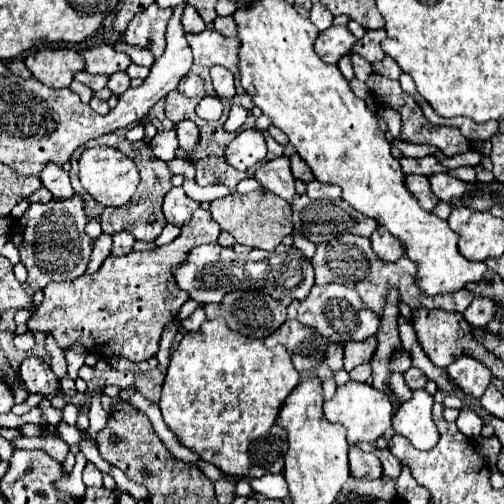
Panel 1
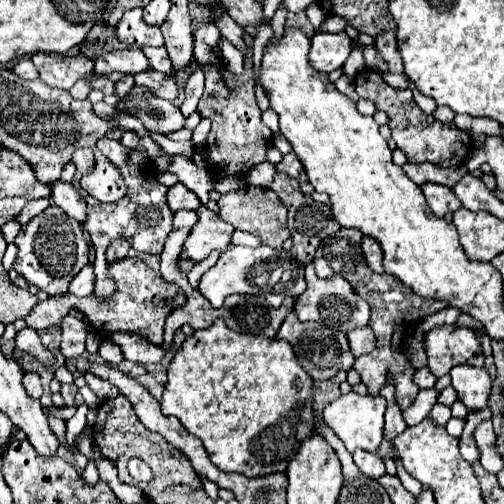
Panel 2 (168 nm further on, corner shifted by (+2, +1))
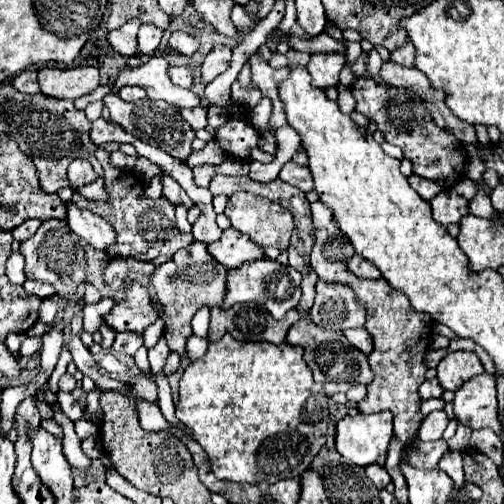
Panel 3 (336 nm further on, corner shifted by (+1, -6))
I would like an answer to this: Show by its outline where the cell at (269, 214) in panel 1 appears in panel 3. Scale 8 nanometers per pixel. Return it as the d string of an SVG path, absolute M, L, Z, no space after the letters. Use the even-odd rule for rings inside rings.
M235 193L229 197L229 203L225 207L225 215L231 221L231 227L249 235L253 239L253 243L257 243L259 247L277 247L277 249L287 249L289 247L289 239L291 239L291 231L293 231L293 215L283 209L281 205L253 195L253 193Z

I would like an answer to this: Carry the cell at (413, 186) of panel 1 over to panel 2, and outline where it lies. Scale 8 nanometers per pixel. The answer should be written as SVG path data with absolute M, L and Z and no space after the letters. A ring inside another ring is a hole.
M422 184L422 192L426 196L426 202L428 202L430 210L436 216L440 216L440 218L444 214L448 214L448 212L456 212L462 206L462 202L454 194L454 190L448 188L448 186L442 186L442 184Z

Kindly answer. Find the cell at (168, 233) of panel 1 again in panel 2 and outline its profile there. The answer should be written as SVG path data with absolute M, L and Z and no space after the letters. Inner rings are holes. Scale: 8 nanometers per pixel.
M178 210L174 216L174 228L182 228L182 226L192 226L198 222L198 214L196 210Z

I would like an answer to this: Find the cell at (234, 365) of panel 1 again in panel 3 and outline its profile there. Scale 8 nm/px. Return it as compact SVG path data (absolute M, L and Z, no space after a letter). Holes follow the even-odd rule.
M227 333L219 341L209 343L209 349L201 359L185 367L179 381L175 417L193 431L195 441L209 455L211 469L217 479L235 483L277 483L287 477L299 477L311 467L313 457L325 443L325 431L333 411L333 399L319 383L313 381L299 345L247 343L235 341Z

